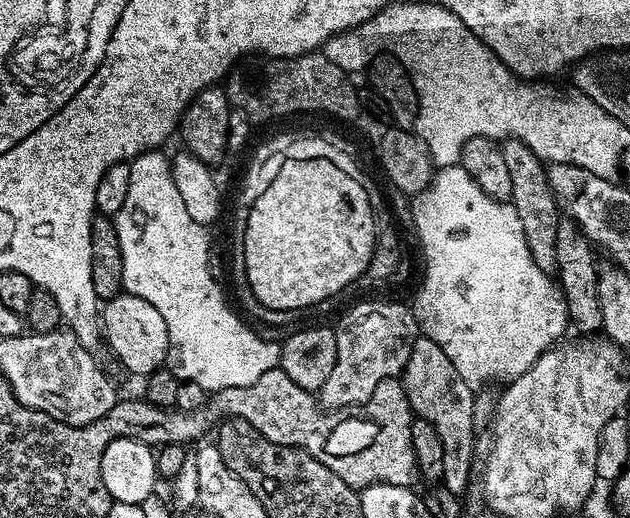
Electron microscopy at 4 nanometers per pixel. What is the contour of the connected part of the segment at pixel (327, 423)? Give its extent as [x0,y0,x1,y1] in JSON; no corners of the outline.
[219,367,351,463]

